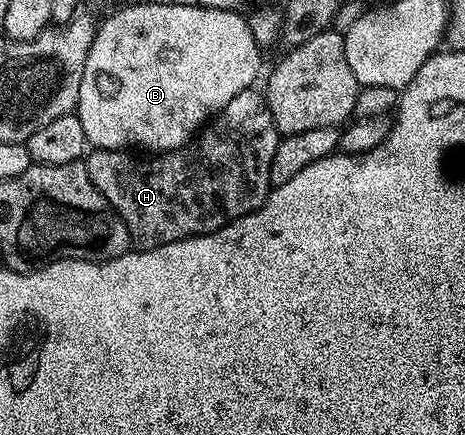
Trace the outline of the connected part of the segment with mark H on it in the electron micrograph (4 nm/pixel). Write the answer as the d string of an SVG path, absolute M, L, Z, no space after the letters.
M251 88L232 96L220 113L193 140L179 150L167 150L157 156L133 158L133 153L124 150L91 149L84 161L92 184L112 204L112 208L124 220L130 233L131 243L139 250L160 248L164 244L211 234L235 222L240 216L258 210L270 193L270 165L280 135L272 120L272 112L266 106L266 99L257 89Z

